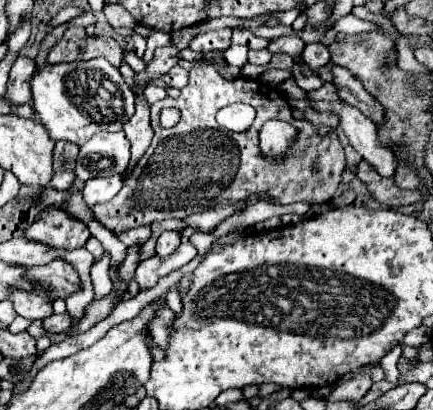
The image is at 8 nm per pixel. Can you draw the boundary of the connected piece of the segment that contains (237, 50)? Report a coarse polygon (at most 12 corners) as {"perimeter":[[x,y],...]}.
{"perimeter":[[231,45],[223,53],[229,65],[247,63],[247,47]]}

